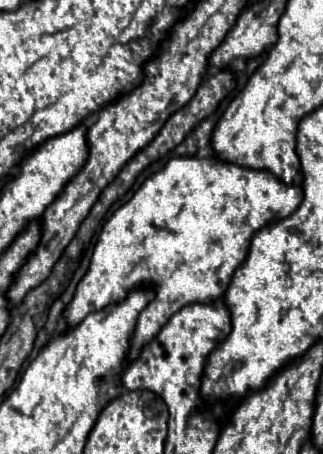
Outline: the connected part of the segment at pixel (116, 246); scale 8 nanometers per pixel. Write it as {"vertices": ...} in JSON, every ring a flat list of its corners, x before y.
{"vertices":[[172,158,160,172,150,176,140,190,114,212,114,216,104,224,86,276,78,282,76,292,70,304,62,312,62,320,68,328,78,326,90,312,102,310,108,304,118,304,134,288,152,288,154,298,140,312,136,330,130,338,128,362,134,362,142,352,146,342,152,342,158,336,158,330,176,314,182,306,188,304,210,304,218,300,230,280,234,270,246,260,250,238,256,230,266,226,272,220,282,220,290,216,302,202,302,190,296,184,286,186,274,174,266,170,248,170,236,164,220,162,218,158]]}

